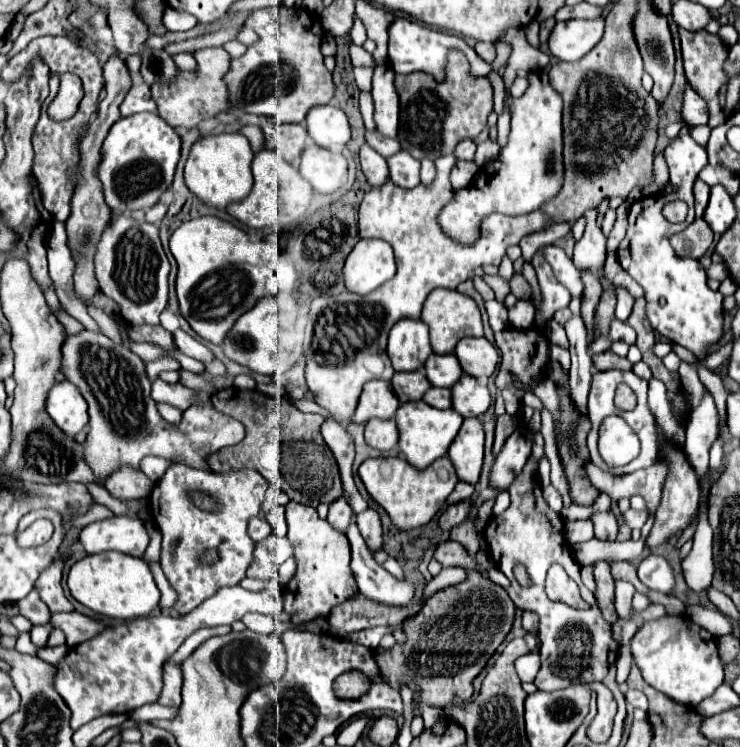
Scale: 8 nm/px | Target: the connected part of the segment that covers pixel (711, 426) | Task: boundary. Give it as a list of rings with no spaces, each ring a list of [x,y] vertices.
[[[706,392],[688,418],[684,442],[686,460],[690,462],[698,480],[708,470],[708,452],[716,438],[718,438],[718,410],[712,394]]]

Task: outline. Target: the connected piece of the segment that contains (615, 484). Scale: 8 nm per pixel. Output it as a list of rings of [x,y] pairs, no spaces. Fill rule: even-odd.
[[[590,460],[586,462],[584,470],[586,470],[586,476],[590,478],[590,482],[600,492],[606,492],[614,500],[640,494],[646,500],[650,516],[656,514],[656,510],[660,506],[660,498],[662,498],[662,488],[664,488],[664,482],[668,476],[666,460],[660,460],[660,462],[656,462],[656,466],[648,466],[644,470],[636,470],[632,474],[624,474],[624,476],[612,476],[612,474],[600,470]]]

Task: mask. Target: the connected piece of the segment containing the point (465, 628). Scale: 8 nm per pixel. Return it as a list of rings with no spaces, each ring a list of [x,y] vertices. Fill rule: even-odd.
[[[466,576],[464,582],[444,588],[430,596],[424,602],[424,608],[420,614],[416,614],[412,620],[404,624],[404,632],[408,634],[408,642],[404,646],[394,646],[392,650],[378,650],[376,662],[380,666],[380,672],[396,690],[400,684],[408,684],[412,690],[420,690],[420,696],[426,704],[436,708],[448,708],[454,700],[470,700],[472,698],[472,680],[480,674],[480,670],[486,666],[488,658],[496,652],[496,648],[502,644],[506,634],[510,632],[516,616],[516,606],[508,598],[508,592],[490,582],[484,580],[484,576]]]

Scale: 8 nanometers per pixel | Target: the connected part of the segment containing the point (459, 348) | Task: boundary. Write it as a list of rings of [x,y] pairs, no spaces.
[[[482,336],[482,338],[462,338],[454,348],[456,358],[466,374],[474,378],[488,378],[498,366],[498,350]]]

